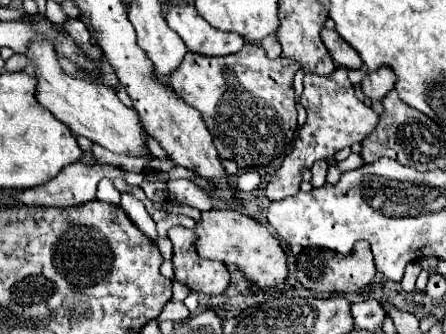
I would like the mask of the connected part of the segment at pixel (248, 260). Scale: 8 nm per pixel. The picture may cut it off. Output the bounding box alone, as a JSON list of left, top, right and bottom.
[196,209,288,287]

